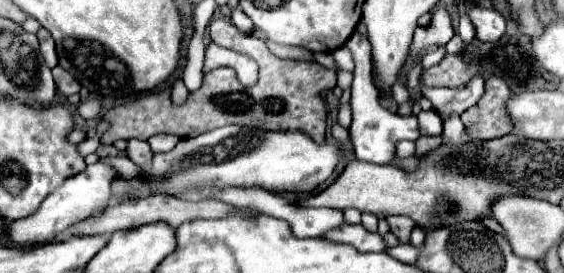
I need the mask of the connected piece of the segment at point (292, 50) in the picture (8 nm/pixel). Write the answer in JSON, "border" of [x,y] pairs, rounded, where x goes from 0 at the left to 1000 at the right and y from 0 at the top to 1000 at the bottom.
{"border":[[[473,143],[473,172],[477,172],[491,209],[502,209],[502,216],[537,216],[537,223],[555,223],[551,187],[544,187],[541,172],[491,165],[491,158],[484,158],[484,150],[477,150],[477,143]]]}

